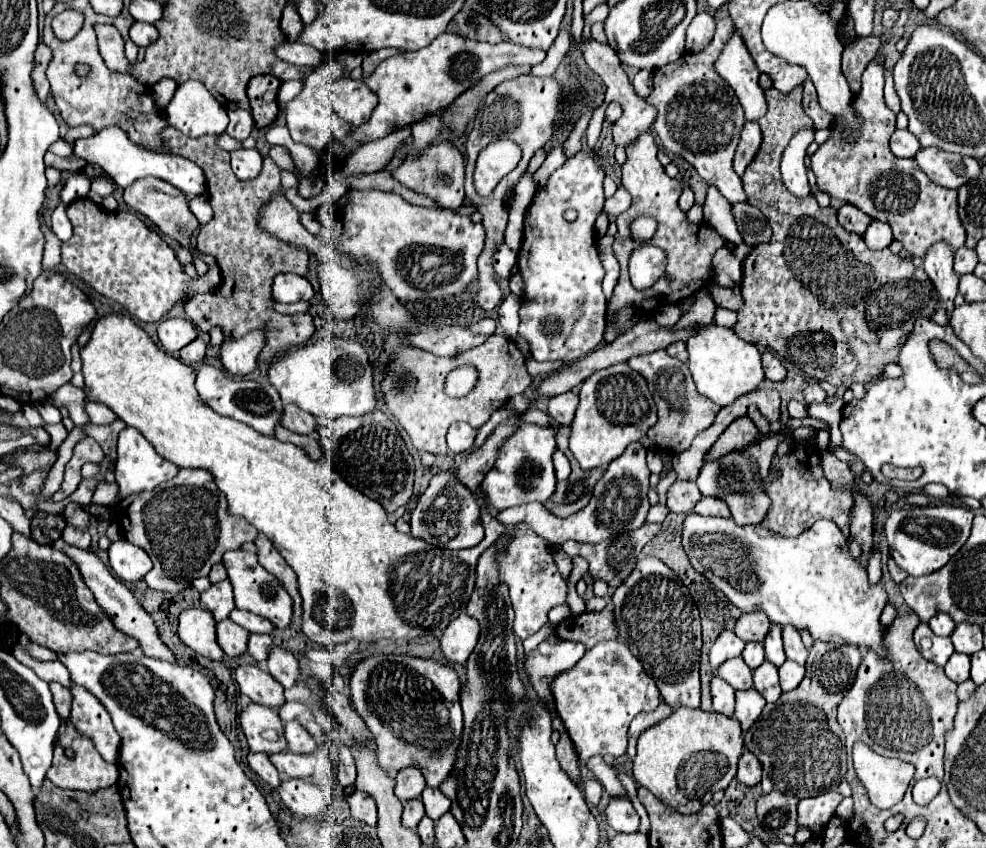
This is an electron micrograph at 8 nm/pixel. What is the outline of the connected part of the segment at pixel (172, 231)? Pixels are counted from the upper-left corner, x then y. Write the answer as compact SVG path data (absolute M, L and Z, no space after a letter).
M144 177L140 181L134 181L132 185L128 185L124 189L124 201L128 207L132 207L134 211L138 211L140 215L148 217L164 235L172 237L174 241L178 241L182 247L190 249L190 237L198 227L196 217L192 215L188 201L184 197L184 193L180 193L180 189L176 189L174 185L156 179L156 177Z

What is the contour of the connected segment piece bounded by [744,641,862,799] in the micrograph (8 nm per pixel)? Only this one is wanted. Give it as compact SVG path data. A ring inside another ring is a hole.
M816 641L808 653L806 675L802 683L794 691L782 693L776 703L766 703L758 721L748 729L748 733L744 735L744 745L762 761L764 773L772 779L774 789L782 793L792 793L798 799L802 799L802 797L820 795L840 785L840 781L846 775L846 749L844 749L844 733L836 721L836 707L842 701L844 693L854 685L860 661L862 653L852 645L838 647Z

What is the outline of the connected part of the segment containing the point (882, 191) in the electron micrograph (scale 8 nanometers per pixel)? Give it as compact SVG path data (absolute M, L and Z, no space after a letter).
M878 53L876 59L866 67L862 77L862 91L852 99L854 113L862 119L856 135L844 137L842 123L838 121L830 129L830 139L824 141L810 157L816 185L830 197L852 203L868 217L888 223L894 231L894 239L904 243L904 249L908 249L912 255L924 257L928 247L938 241L950 243L950 247L956 251L966 241L964 227L958 219L958 193L928 181L926 173L916 165L914 159L898 159L890 151L888 141L896 129L896 115L884 103L884 73L880 59L884 61L882 53Z

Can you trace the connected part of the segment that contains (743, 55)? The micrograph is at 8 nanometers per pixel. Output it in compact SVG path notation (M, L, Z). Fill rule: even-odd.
M732 33L728 43L724 45L724 51L714 61L714 69L734 89L748 121L756 121L766 113L764 91L758 85L760 71L750 57L740 33Z

